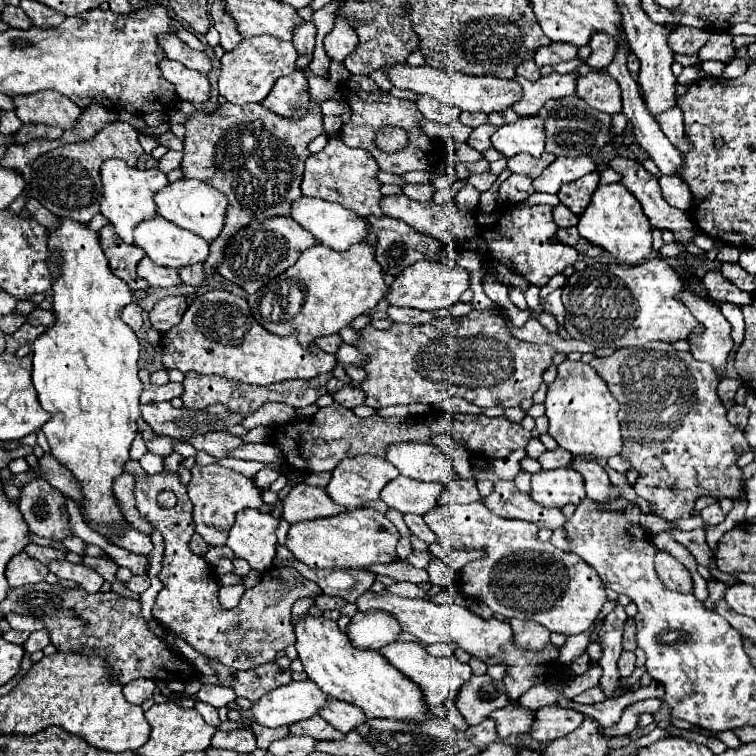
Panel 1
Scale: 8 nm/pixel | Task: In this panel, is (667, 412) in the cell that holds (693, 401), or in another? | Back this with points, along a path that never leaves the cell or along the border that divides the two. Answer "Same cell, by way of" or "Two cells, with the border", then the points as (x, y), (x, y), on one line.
Same cell, by way of (680, 406)

